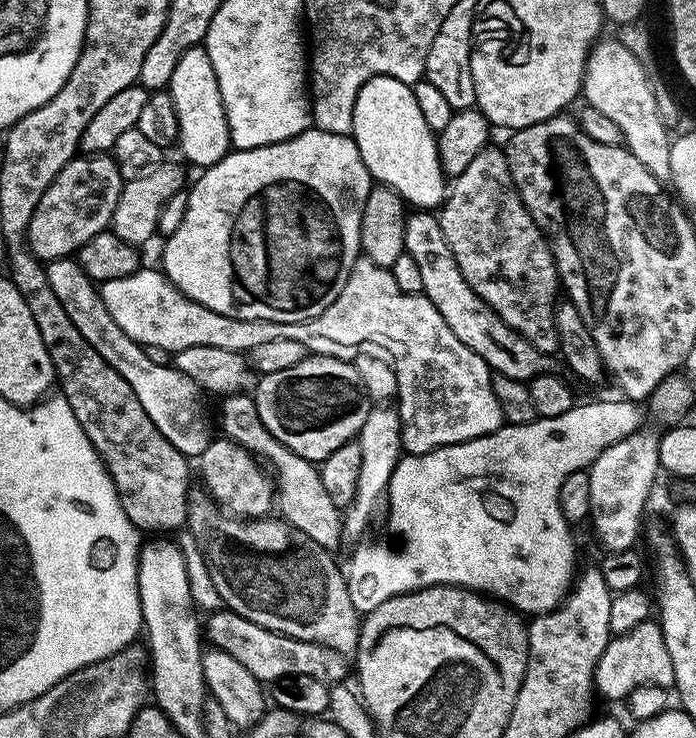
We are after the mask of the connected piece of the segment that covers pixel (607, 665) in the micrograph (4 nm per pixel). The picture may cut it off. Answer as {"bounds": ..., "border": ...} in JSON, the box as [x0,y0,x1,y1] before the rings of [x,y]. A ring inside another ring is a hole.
{"bounds":[594,622,674,700],"border":[[[645,622],[634,626],[634,630],[622,632],[609,639],[602,658],[596,663],[594,688],[608,700],[620,700],[631,696],[636,688],[671,689],[674,685],[674,665],[670,663],[670,654],[666,642],[660,633],[659,623]]]}

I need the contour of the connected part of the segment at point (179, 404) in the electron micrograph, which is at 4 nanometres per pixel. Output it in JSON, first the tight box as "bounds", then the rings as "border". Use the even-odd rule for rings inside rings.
{"bounds":[45,257,212,458],"border":[[[64,257],[52,260],[45,265],[45,268],[58,302],[65,307],[70,322],[77,327],[82,338],[85,338],[86,342],[89,342],[90,346],[93,346],[94,350],[98,351],[98,354],[126,379],[126,382],[129,382],[135,397],[138,398],[138,402],[141,403],[154,426],[158,427],[159,433],[182,455],[199,458],[205,452],[212,436],[202,421],[195,420],[200,408],[202,390],[194,380],[182,374],[175,365],[155,365],[150,358],[147,358],[143,345],[134,342],[111,317],[101,300],[95,281],[85,274],[77,259]]]}

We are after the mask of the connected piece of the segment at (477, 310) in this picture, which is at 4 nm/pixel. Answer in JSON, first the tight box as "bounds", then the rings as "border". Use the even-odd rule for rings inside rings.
{"bounds":[404,210,553,382],"border":[[[416,210],[405,219],[404,251],[418,262],[423,295],[428,296],[438,314],[446,318],[446,326],[458,334],[458,342],[470,346],[470,350],[485,360],[495,375],[527,382],[543,372],[553,371],[553,357],[549,353],[539,352],[530,341],[506,326],[506,322],[502,322],[502,318],[498,318],[498,314],[494,314],[494,310],[490,310],[490,306],[470,290],[462,278],[462,270],[458,270],[458,262],[454,262],[454,254],[450,254],[450,246],[446,246],[446,234],[442,234],[440,218],[435,211]]]}

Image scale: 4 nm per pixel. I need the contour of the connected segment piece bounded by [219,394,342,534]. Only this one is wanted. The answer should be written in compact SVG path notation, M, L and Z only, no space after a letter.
M237 394L223 397L223 399L219 401L219 404L220 428L224 431L221 433L223 433L227 439L233 440L235 444L242 446L261 461L269 460L269 462L272 463L273 470L271 469L271 471L274 473L274 484L276 487L274 492L275 511L279 513L287 523L291 524L292 527L309 534L341 531L341 509L337 508L334 502L330 502L330 494L326 494L326 486L322 486L319 467L317 467L313 461L302 458L298 454L294 454L290 451L286 446L282 446L282 442L278 442L278 438L274 438L274 434L270 434L270 430L266 430L262 418L258 414L258 406L256 405L255 399L248 394Z

